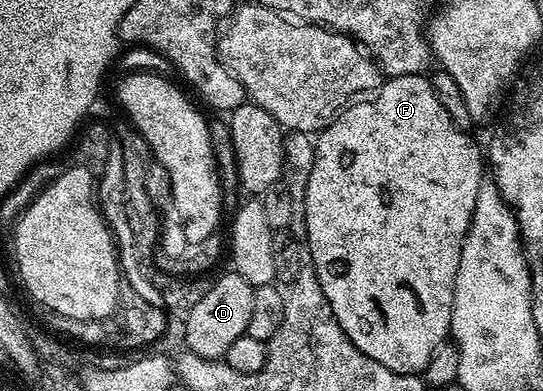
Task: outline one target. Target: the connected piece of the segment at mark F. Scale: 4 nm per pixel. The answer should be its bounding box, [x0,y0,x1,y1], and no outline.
[306,74,486,375]

